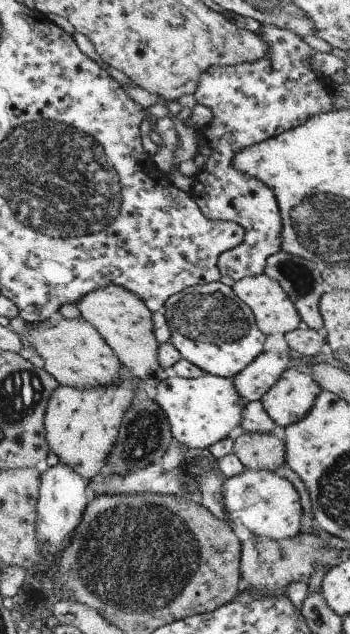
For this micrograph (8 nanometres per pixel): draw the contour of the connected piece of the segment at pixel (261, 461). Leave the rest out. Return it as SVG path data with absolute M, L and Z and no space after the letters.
M243 433L235 439L233 453L247 469L272 472L286 457L285 443L272 433Z

